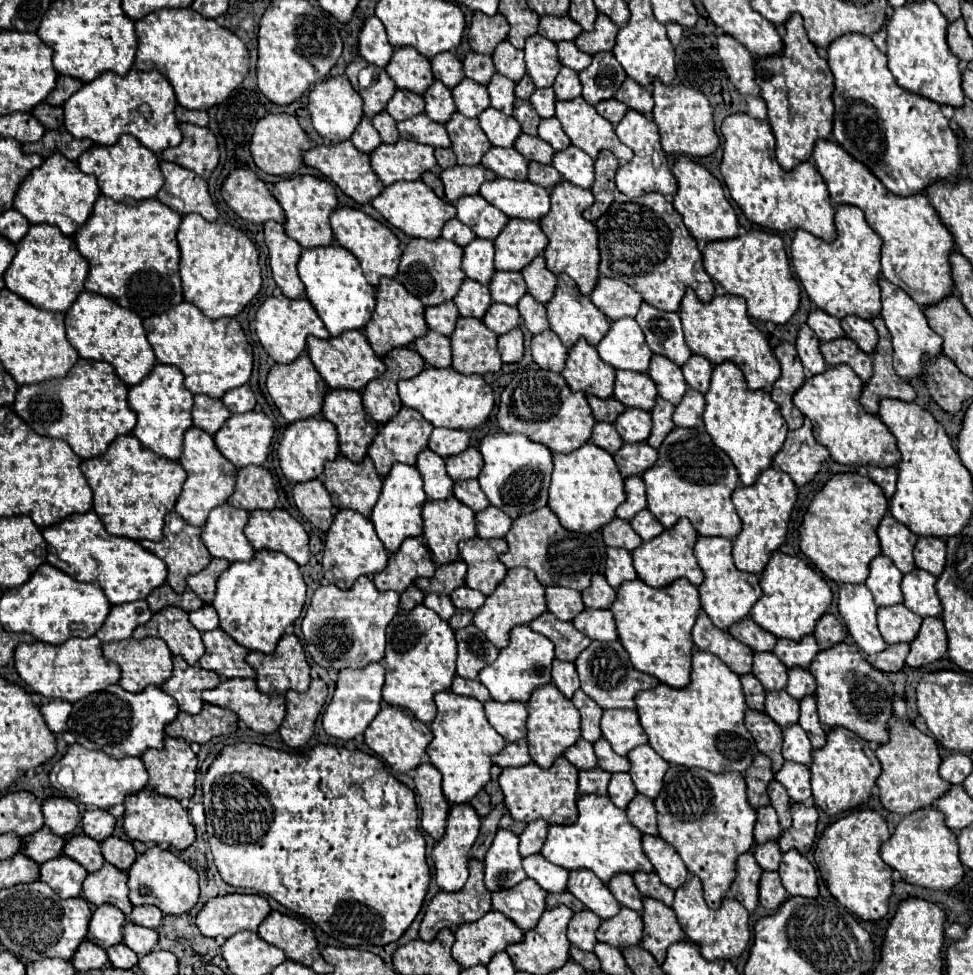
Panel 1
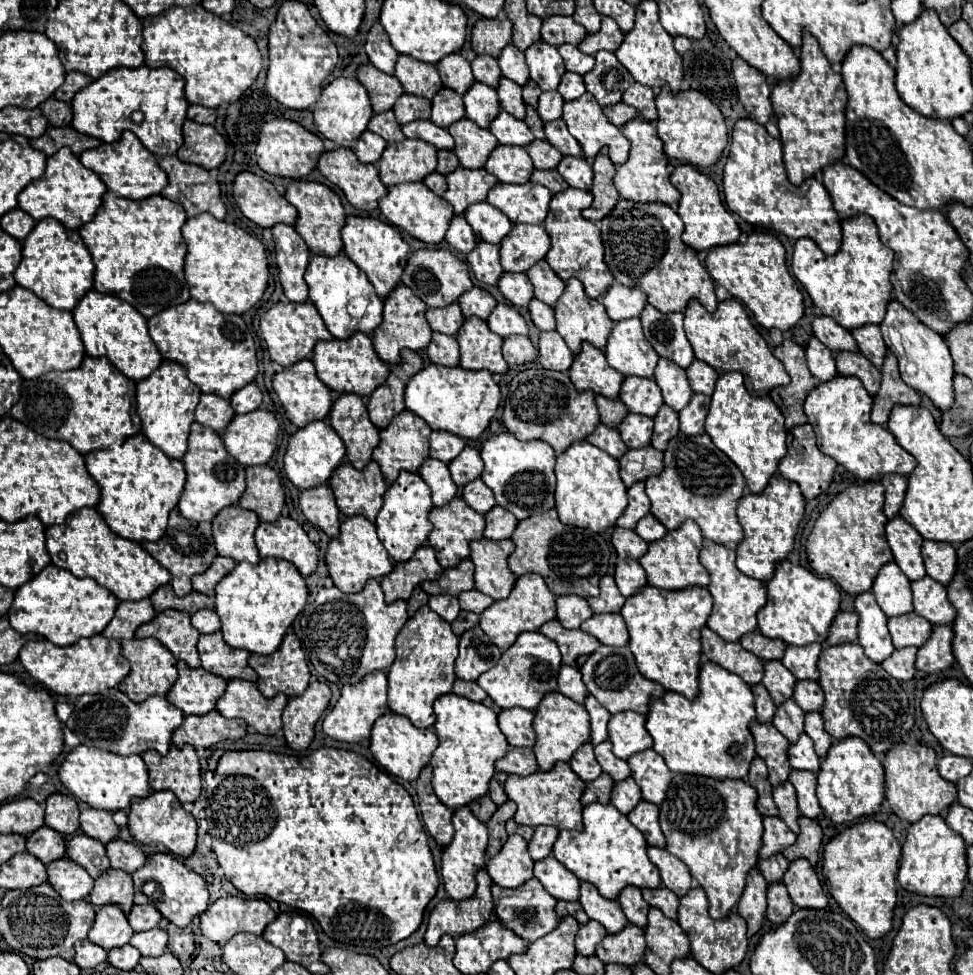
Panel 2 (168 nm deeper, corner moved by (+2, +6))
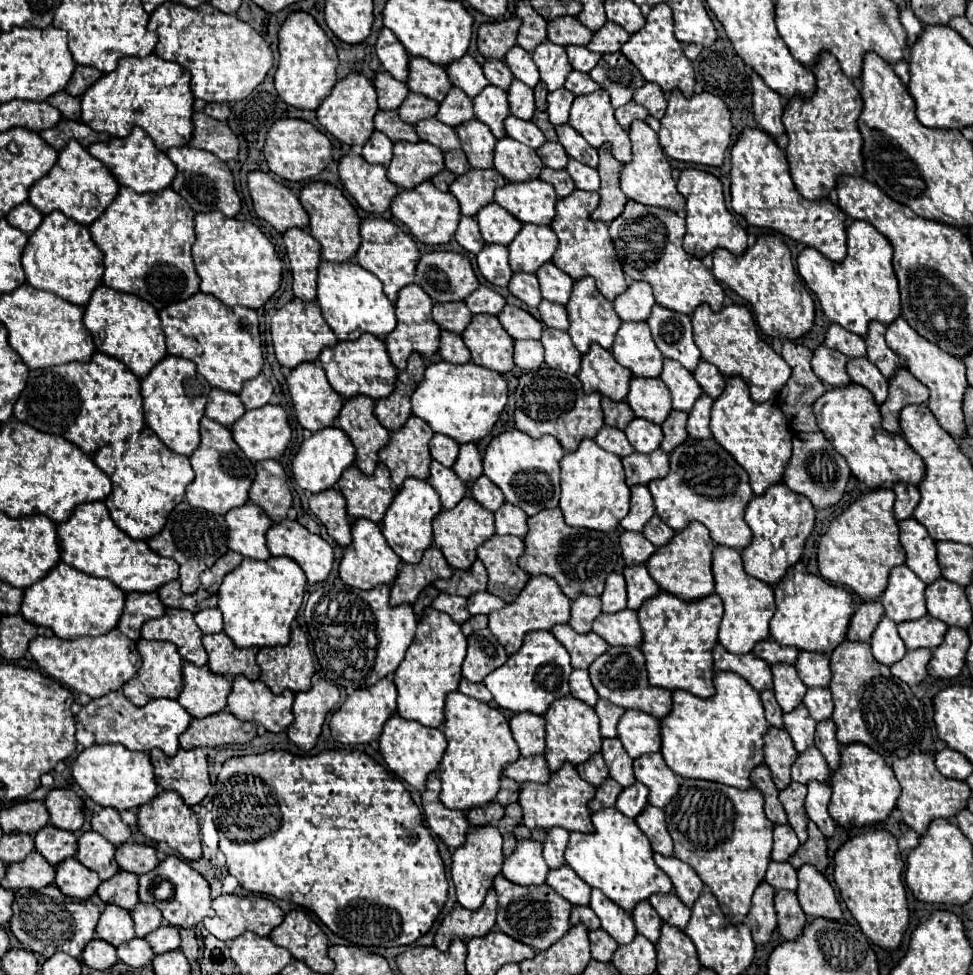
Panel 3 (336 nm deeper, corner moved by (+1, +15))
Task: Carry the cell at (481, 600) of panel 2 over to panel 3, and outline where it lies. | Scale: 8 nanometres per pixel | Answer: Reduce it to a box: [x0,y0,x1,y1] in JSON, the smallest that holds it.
[468,593,506,615]

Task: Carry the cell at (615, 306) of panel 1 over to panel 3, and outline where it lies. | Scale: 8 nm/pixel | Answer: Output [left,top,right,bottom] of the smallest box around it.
[614,281,654,321]

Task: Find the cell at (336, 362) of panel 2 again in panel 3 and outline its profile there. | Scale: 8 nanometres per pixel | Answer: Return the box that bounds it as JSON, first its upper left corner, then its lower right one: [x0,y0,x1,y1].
[320,333,398,401]

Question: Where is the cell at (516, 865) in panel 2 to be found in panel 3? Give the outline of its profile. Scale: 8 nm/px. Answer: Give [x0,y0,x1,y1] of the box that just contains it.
[502,839,550,887]

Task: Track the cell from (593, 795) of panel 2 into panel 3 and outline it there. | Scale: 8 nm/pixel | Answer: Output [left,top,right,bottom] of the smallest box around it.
[590,779,622,813]

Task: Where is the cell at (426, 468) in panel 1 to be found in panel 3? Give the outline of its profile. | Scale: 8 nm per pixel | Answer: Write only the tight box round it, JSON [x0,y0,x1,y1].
[428,461,466,509]

